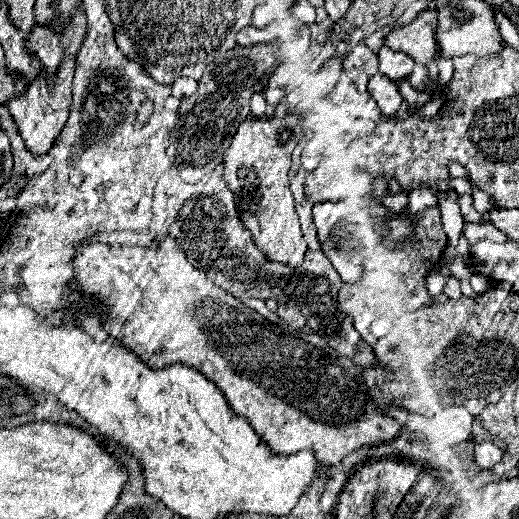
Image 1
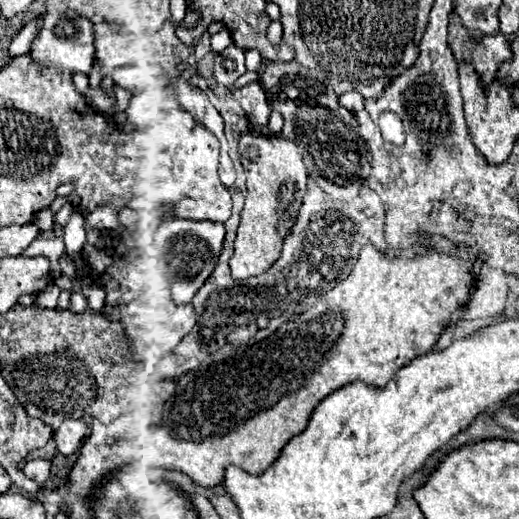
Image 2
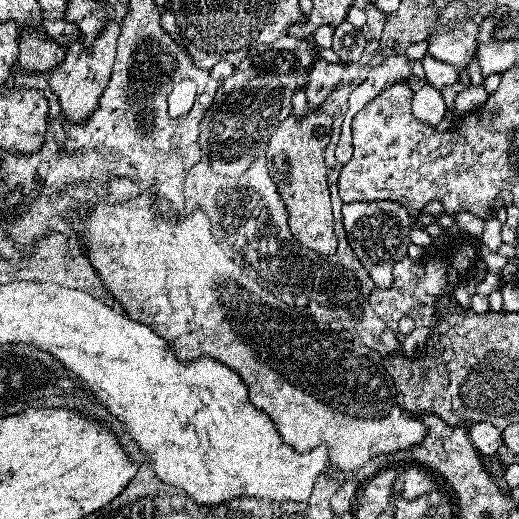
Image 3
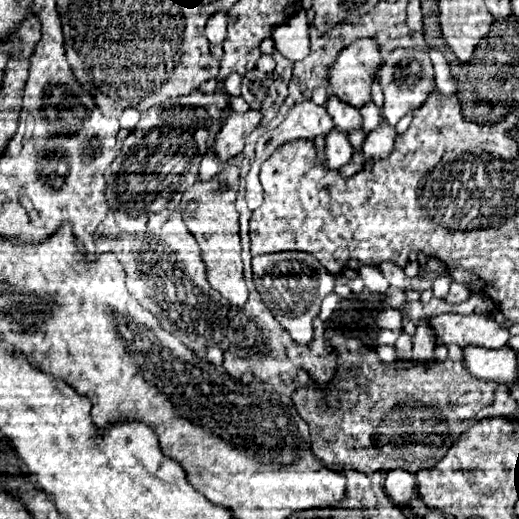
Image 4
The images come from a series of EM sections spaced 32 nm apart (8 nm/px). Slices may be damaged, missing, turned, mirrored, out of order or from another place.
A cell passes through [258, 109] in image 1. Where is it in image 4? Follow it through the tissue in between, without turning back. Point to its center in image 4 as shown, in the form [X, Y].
[209, 167]

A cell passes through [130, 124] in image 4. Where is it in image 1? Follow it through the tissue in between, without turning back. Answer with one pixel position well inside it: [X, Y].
[184, 87]

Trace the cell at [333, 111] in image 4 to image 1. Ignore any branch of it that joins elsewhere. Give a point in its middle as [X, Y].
[396, 65]

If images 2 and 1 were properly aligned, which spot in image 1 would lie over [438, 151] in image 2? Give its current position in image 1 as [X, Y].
[96, 137]

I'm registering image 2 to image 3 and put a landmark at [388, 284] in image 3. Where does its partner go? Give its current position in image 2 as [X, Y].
[173, 305]

